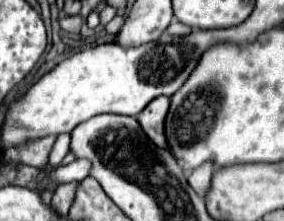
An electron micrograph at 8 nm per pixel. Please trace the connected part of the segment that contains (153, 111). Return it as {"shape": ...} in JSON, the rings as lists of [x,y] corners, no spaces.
{"shape":[[[157,97],[153,99],[153,103],[149,103],[149,107],[145,107],[145,111],[141,111],[141,115],[137,115],[137,121],[141,123],[145,135],[149,135],[149,139],[159,147],[167,147],[163,133],[167,109],[169,109],[169,97]]]}

